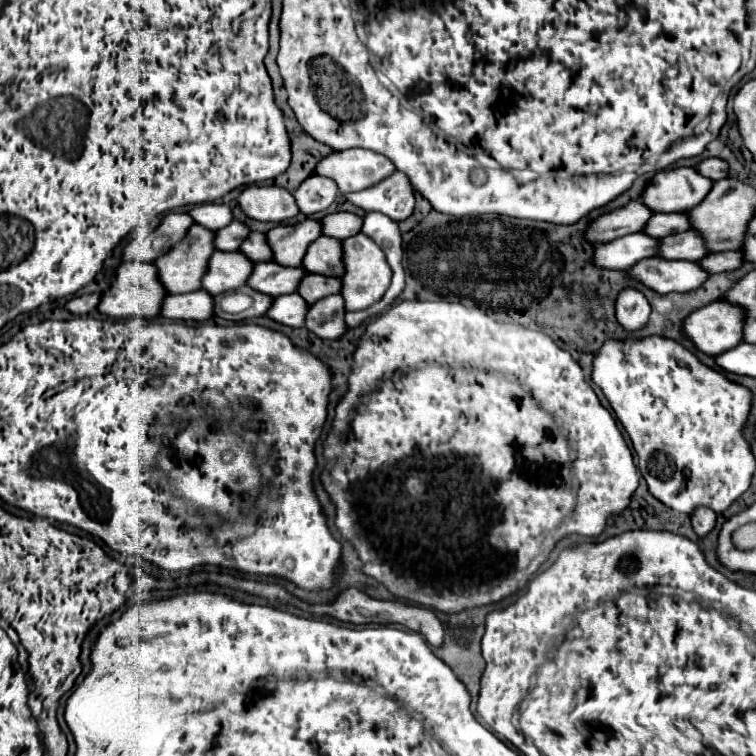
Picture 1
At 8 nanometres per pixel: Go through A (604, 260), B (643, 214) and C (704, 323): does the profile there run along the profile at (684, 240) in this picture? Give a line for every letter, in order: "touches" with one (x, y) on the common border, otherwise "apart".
A: touches (657, 246)
B: apart
C: apart

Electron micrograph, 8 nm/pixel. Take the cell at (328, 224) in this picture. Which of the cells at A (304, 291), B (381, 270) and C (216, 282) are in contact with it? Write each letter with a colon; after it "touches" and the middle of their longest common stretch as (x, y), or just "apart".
A: apart
B: touches (350, 236)
C: apart

